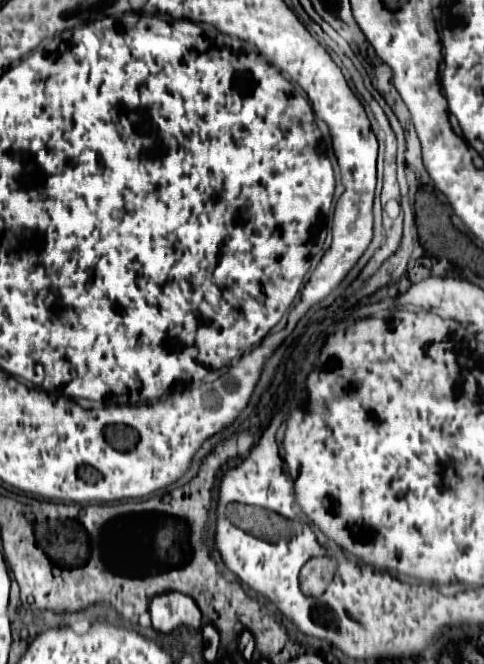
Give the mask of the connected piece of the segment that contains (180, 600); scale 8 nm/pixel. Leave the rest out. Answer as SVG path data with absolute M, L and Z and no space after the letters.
M167 591L163 595L155 595L149 603L149 613L153 627L163 633L171 633L179 625L201 627L201 611L195 601L179 591Z

